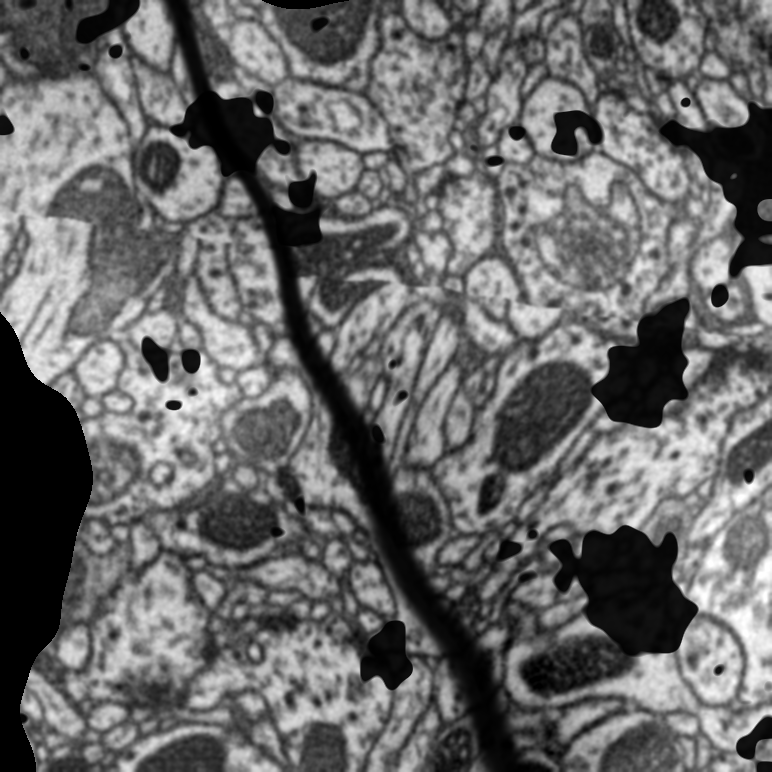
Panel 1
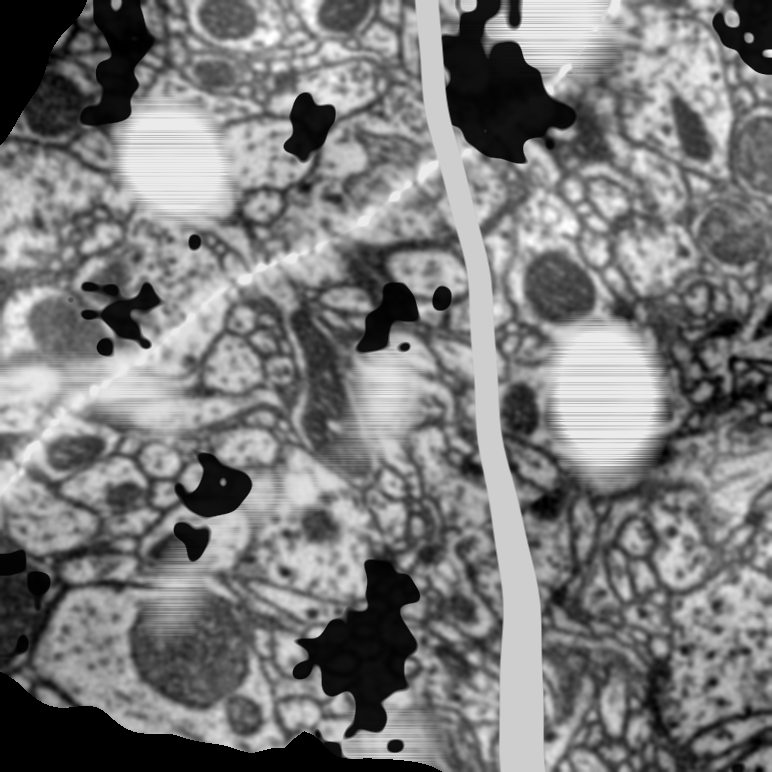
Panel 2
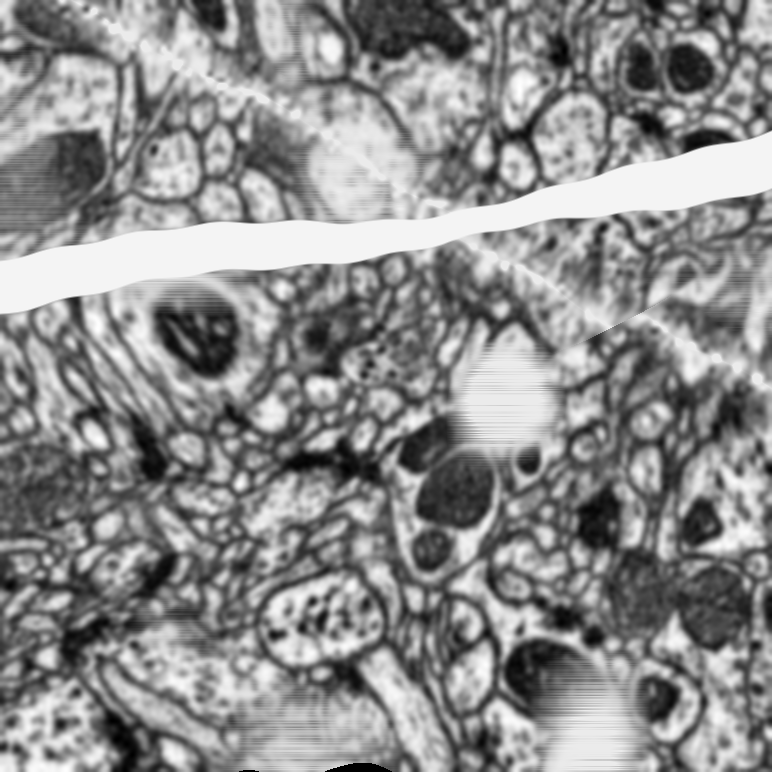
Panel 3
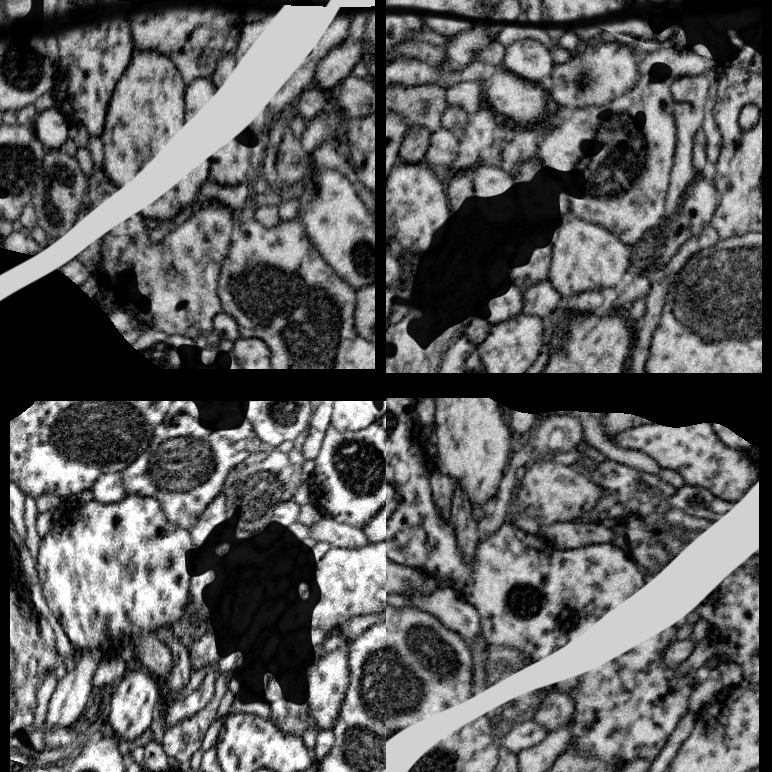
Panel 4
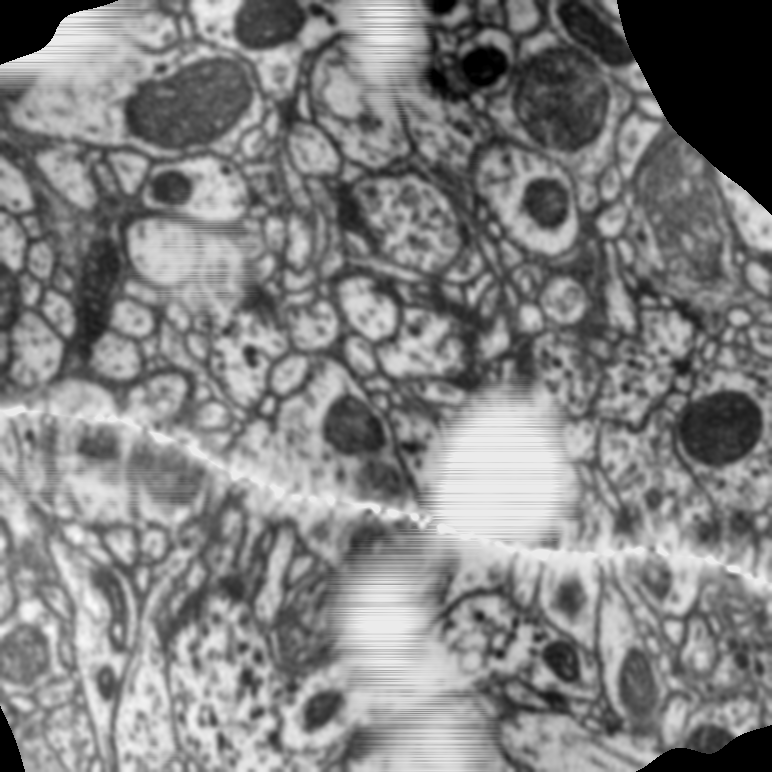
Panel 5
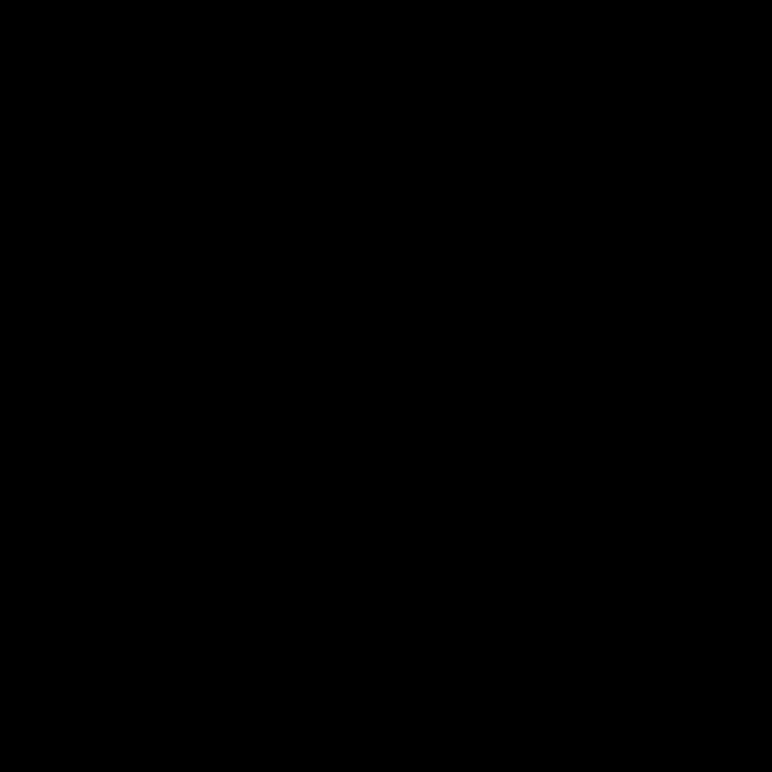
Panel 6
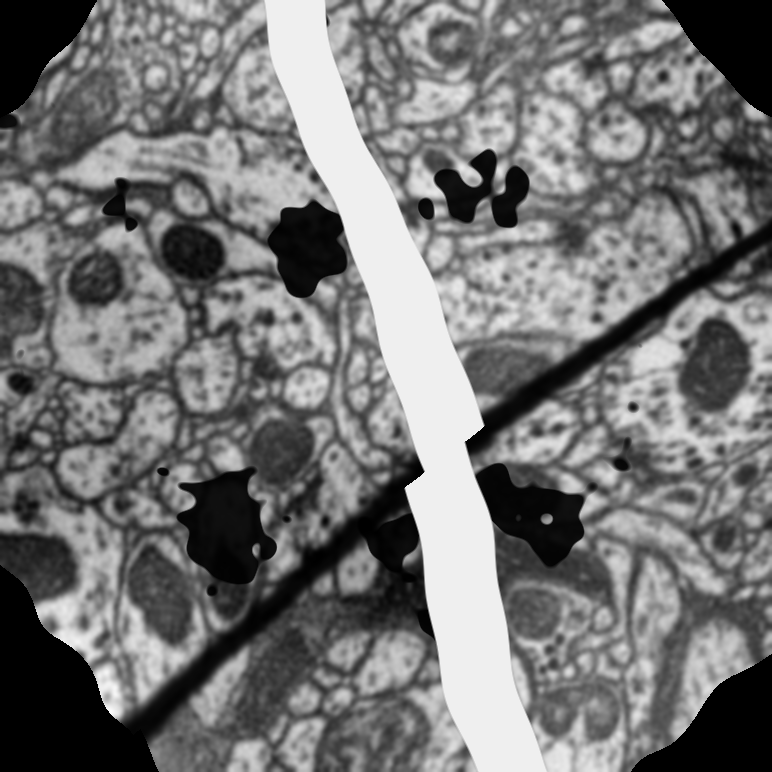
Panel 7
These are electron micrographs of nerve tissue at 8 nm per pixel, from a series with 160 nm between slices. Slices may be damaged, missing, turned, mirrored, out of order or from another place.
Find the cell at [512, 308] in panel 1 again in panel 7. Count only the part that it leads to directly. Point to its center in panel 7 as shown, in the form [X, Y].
[310, 388]

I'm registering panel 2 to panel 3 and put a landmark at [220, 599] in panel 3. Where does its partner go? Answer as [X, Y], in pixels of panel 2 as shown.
[650, 638]

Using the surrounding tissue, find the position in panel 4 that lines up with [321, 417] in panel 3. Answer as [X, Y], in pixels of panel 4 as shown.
[547, 38]

